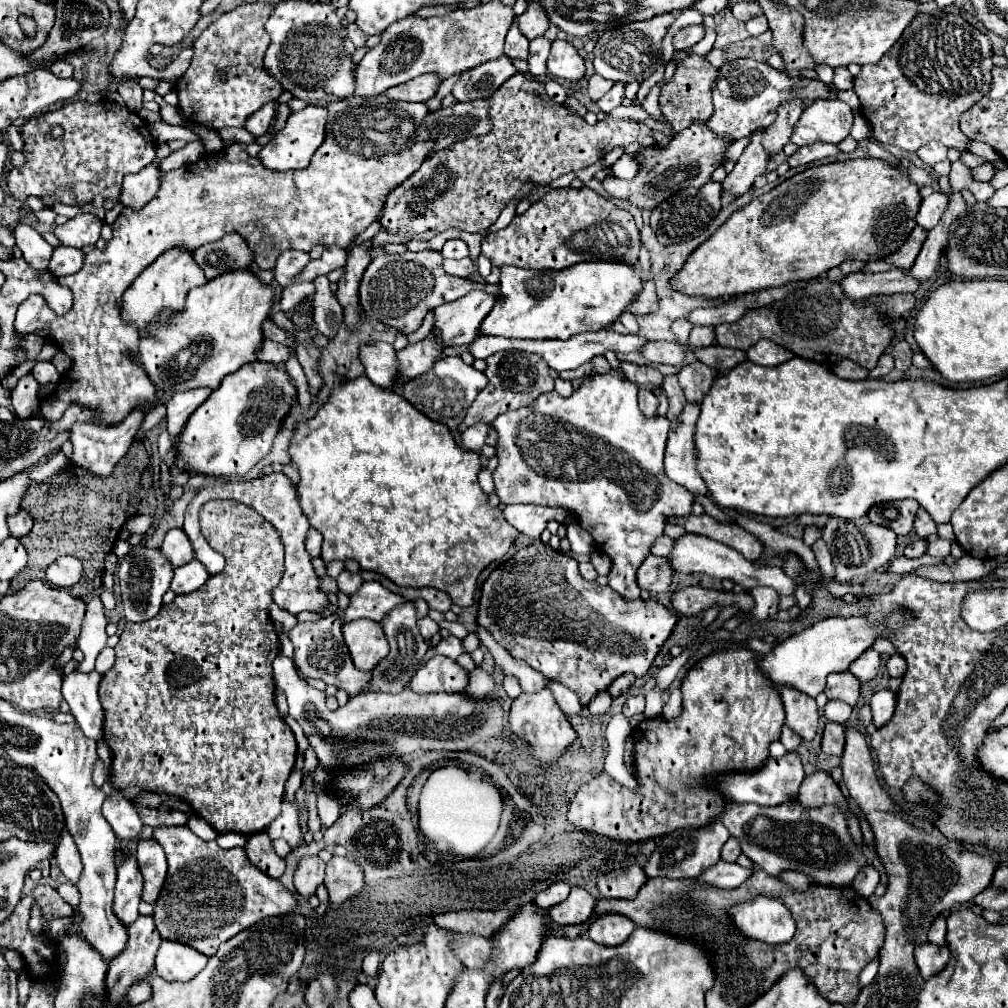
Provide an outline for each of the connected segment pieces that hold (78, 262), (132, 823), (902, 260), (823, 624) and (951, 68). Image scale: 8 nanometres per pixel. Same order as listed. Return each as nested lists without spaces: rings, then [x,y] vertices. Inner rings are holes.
[[[58,246],[50,259],[50,272],[56,278],[74,274],[74,272],[78,272],[78,268],[82,268],[82,260],[84,260],[82,250],[70,248],[70,246]]]
[[[114,792],[104,800],[102,814],[112,826],[114,834],[118,840],[132,840],[140,834],[142,830],[142,820],[132,808],[130,800],[126,800],[120,792]]]
[[[916,226],[912,230],[912,236],[904,242],[904,246],[898,252],[894,252],[892,256],[888,256],[886,262],[894,264],[894,266],[898,266],[902,270],[910,270],[914,260],[916,260],[916,256],[918,256],[918,252],[920,252],[920,248],[922,248],[922,244],[924,244],[924,240],[926,240],[926,234],[928,232],[924,228]]]
[[[838,616],[838,618],[820,620],[814,626],[778,644],[772,654],[760,660],[760,668],[766,670],[766,676],[770,676],[770,680],[774,680],[778,688],[792,686],[814,698],[824,690],[828,674],[848,670],[848,666],[880,638],[882,630],[878,628],[878,622],[880,618],[876,616],[874,618],[870,616],[868,618],[866,616],[840,618]]]
[[[934,10],[918,14],[910,22],[910,28],[906,28],[906,32],[898,38],[898,44],[894,44],[894,48],[890,48],[878,64],[862,66],[862,72],[854,78],[854,92],[860,98],[862,114],[870,122],[876,142],[916,152],[922,144],[938,140],[948,148],[964,152],[970,140],[960,132],[958,118],[990,92],[992,66],[992,48],[986,34],[968,24],[958,12]]]

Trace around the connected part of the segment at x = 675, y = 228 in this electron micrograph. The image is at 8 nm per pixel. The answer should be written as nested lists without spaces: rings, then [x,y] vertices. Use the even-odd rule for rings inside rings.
[[[706,182],[702,188],[686,188],[682,192],[676,192],[668,200],[664,200],[658,208],[654,208],[654,212],[650,216],[650,226],[654,228],[654,232],[662,244],[676,244],[676,242],[692,240],[692,238],[700,236],[722,210],[720,196],[722,196],[720,182]]]

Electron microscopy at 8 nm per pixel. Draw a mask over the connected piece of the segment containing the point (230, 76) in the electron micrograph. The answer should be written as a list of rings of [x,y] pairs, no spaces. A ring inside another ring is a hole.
[[[266,2],[242,4],[232,12],[226,12],[224,16],[220,16],[192,44],[192,50],[194,50],[192,62],[184,72],[184,76],[176,80],[176,92],[180,98],[178,106],[188,120],[214,130],[220,130],[224,126],[244,126],[246,118],[252,112],[260,110],[268,102],[276,102],[278,96],[284,92],[282,86],[274,78],[270,78],[266,68],[262,68],[264,52],[268,48],[268,34],[264,32],[264,22],[270,16],[270,8],[274,8],[274,4],[266,4]]]

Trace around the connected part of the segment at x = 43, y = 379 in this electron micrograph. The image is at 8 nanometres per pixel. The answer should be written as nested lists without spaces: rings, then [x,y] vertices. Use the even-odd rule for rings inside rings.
[[[48,360],[36,362],[34,368],[32,368],[32,376],[36,378],[38,384],[48,384],[48,382],[58,382],[58,380],[60,380],[58,370],[56,370],[54,364],[48,362]]]

